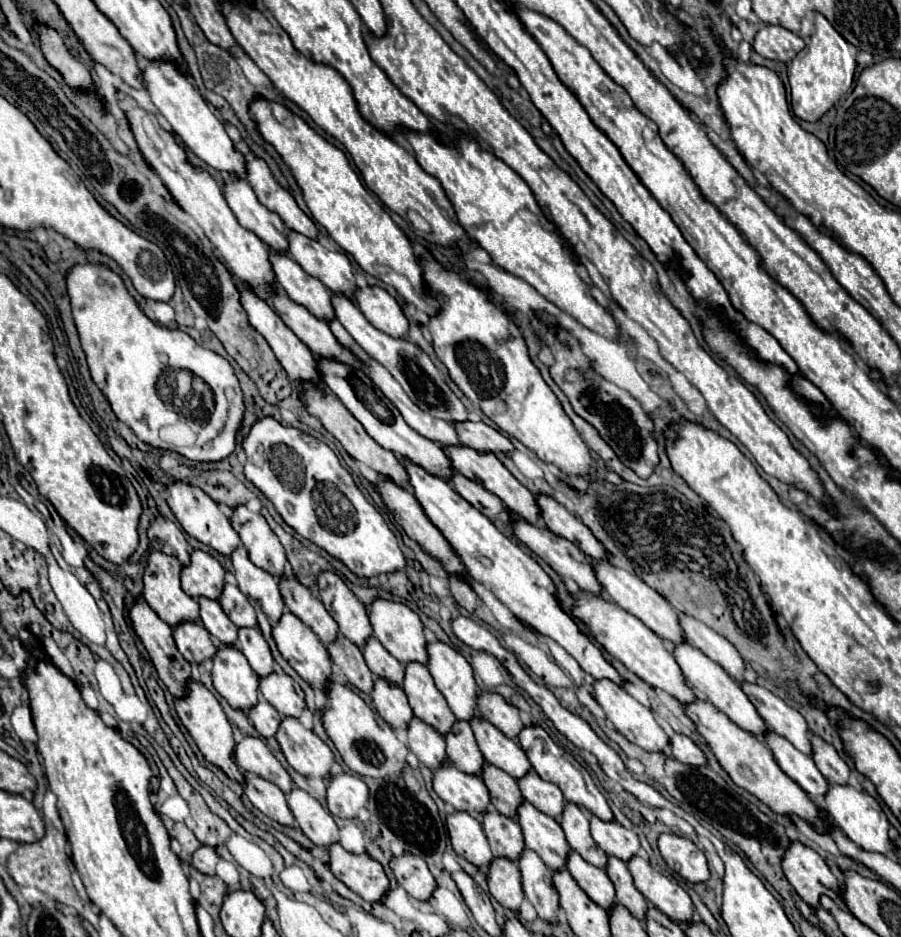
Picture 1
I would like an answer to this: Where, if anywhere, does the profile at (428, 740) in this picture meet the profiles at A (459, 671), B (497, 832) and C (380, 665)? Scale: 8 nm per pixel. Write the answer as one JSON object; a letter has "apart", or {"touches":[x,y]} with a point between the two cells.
{"A":"apart","B":"apart","C":"apart"}

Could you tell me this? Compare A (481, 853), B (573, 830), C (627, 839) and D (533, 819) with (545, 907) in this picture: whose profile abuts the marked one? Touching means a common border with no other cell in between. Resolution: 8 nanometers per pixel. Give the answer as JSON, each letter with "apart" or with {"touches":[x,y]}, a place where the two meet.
{"A":"apart","B":"apart","C":"apart","D":{"touches":[540,857]}}

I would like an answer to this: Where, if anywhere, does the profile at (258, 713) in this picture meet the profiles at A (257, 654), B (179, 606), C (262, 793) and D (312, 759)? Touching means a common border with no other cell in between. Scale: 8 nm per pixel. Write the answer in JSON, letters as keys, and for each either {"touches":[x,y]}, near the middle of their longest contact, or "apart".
{"A":"apart","B":"apart","C":"apart","D":{"touches":[278,726]}}

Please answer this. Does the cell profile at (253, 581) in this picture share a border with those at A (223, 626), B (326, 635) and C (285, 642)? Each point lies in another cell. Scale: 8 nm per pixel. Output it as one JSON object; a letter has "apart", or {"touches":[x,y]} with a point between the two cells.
{"A":"apart","B":{"touches":[281,593]},"C":{"touches":[279,617]}}

